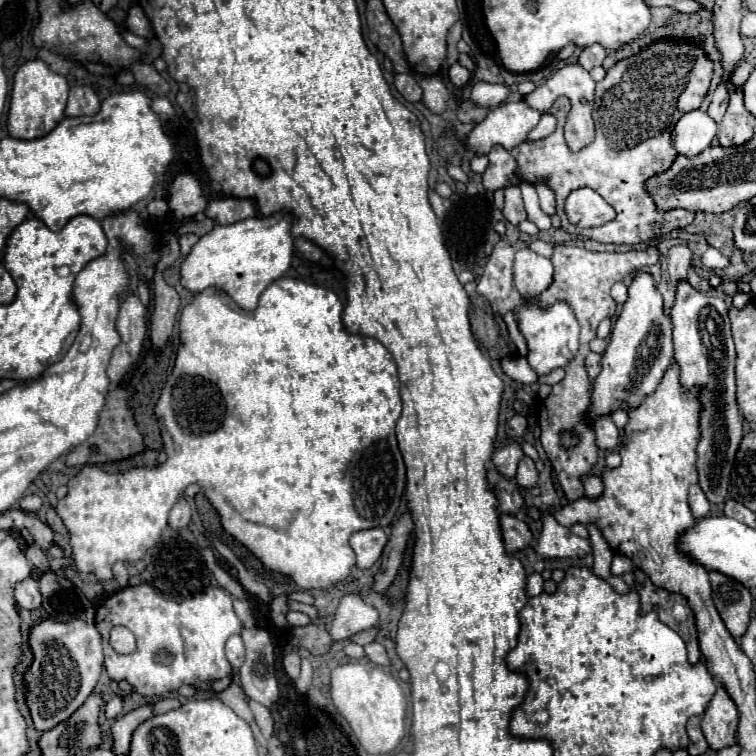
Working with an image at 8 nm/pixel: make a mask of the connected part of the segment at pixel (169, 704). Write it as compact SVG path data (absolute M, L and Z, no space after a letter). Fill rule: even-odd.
M160 698L160 700L156 700L156 704L152 704L152 714L156 716L156 714L164 714L164 712L168 712L168 710L174 710L174 708L178 708L182 702L178 700L178 698Z

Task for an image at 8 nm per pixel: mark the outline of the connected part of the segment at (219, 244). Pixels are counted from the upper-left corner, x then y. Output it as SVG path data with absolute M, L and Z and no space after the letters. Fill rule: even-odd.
M278 212L274 216L252 216L234 224L216 224L204 234L188 256L180 264L180 284L192 294L200 294L206 288L220 288L240 308L252 312L258 304L262 290L276 278L280 278L292 262L294 240L290 234L292 214Z

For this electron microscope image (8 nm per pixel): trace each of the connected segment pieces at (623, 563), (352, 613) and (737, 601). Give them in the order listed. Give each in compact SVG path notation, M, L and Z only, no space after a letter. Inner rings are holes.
M616 554L614 556L614 560L612 560L612 574L616 574L616 576L622 576L624 572L634 572L637 569L635 564L630 560L630 558L626 558L626 556L622 556L622 554Z
M346 594L334 614L330 636L336 642L344 642L356 632L368 630L378 624L378 612L360 598L360 594Z
M710 572L710 582L716 610L720 612L726 628L732 636L742 636L750 624L752 598L748 588L720 572Z

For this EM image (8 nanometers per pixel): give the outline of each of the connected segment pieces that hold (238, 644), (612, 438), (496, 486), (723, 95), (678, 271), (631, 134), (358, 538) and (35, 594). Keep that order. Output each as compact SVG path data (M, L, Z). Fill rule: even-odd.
M234 634L234 636L228 638L228 642L226 642L226 658L230 660L234 672L238 672L242 662L244 662L244 642L242 642L240 634Z
M608 414L598 416L592 426L594 426L594 432L596 432L596 444L598 444L598 448L610 450L610 448L616 448L616 446L618 446L620 432L618 432L618 428L614 426L614 422L610 420Z
M490 470L488 472L488 482L490 482L492 490L498 494L498 500L500 500L498 510L502 514L516 514L524 506L524 494L514 480L504 478L496 470Z
M718 86L712 94L712 102L708 106L708 116L714 120L714 122L720 122L724 118L724 110L728 108L728 90L726 86Z
M678 244L670 248L670 252L660 260L662 280L658 288L664 296L664 306L668 306L668 312L672 308L672 298L676 294L676 278L686 278L686 272L690 268L690 258L692 258L690 248L686 244Z
M688 40L656 42L638 56L616 62L606 72L606 78L596 84L596 138L584 150L574 154L566 148L563 127L571 105L566 100L556 100L550 109L558 120L556 130L548 138L516 146L510 154L520 162L520 170L524 170L528 178L548 178L548 184L556 190L562 230L570 234L580 234L596 242L632 246L670 230L686 228L692 224L694 214L682 208L668 212L656 210L650 194L644 190L644 182L650 176L668 170L676 160L678 154L670 138L672 126L682 118L682 114L700 106L708 92L710 78L712 62L698 44L690 44ZM576 186L592 186L592 190L596 190L616 210L616 218L598 228L572 226L564 214L564 200L572 190L576 190Z
M370 528L354 532L350 538L350 546L356 552L358 568L372 568L372 564L380 558L388 536L382 528Z
M28 578L16 586L16 602L24 610L40 610L42 608L42 594L38 590L38 582Z

